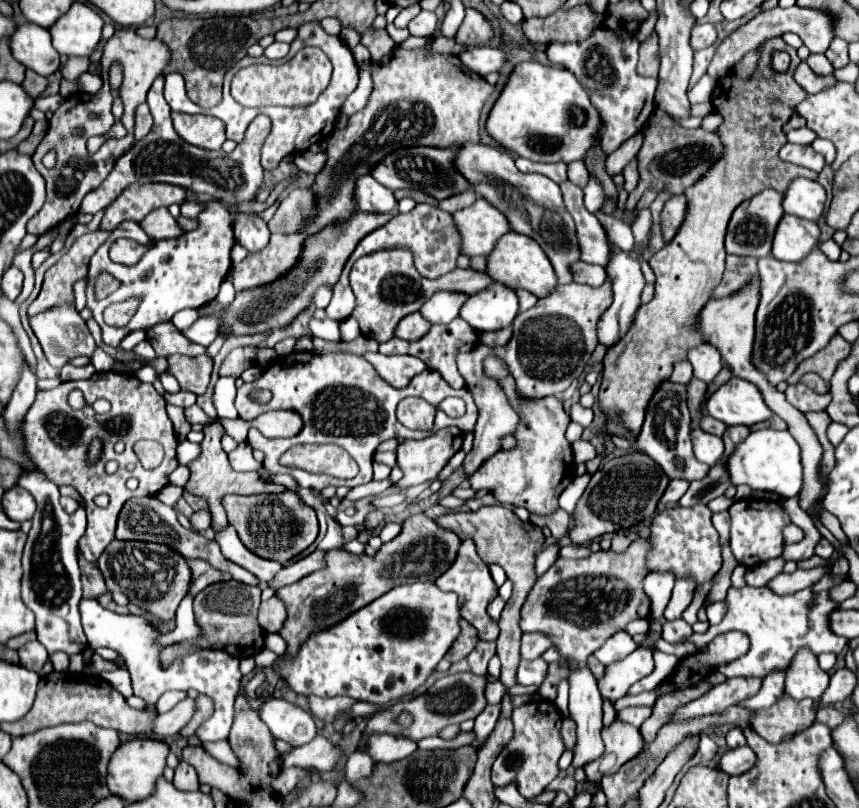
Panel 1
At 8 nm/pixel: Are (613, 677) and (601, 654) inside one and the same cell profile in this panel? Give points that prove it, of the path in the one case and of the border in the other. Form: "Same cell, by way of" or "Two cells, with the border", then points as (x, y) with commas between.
Two cells, with the border (606, 666), (611, 665), (616, 661), (621, 661), (622, 659), (624, 659), (624, 657), (630, 655), (632, 651), (635, 651), (640, 645)

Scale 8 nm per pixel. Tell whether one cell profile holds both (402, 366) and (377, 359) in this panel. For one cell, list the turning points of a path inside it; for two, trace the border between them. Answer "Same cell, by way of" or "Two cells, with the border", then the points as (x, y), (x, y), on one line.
Same cell, by way of (390, 364)

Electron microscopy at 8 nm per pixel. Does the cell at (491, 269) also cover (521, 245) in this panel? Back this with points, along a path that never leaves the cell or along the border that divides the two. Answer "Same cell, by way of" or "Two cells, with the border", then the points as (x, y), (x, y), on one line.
Same cell, by way of (511, 263)

